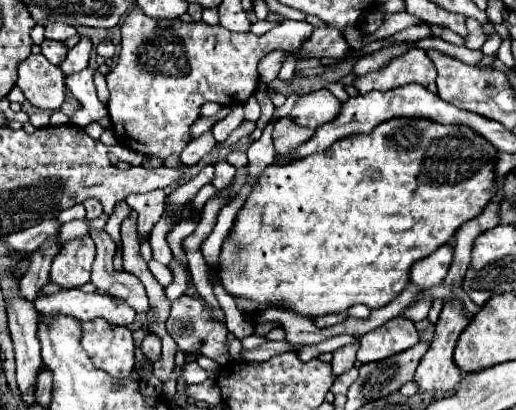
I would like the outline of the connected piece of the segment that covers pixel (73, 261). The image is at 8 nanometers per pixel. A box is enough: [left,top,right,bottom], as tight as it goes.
[50,234,96,288]

